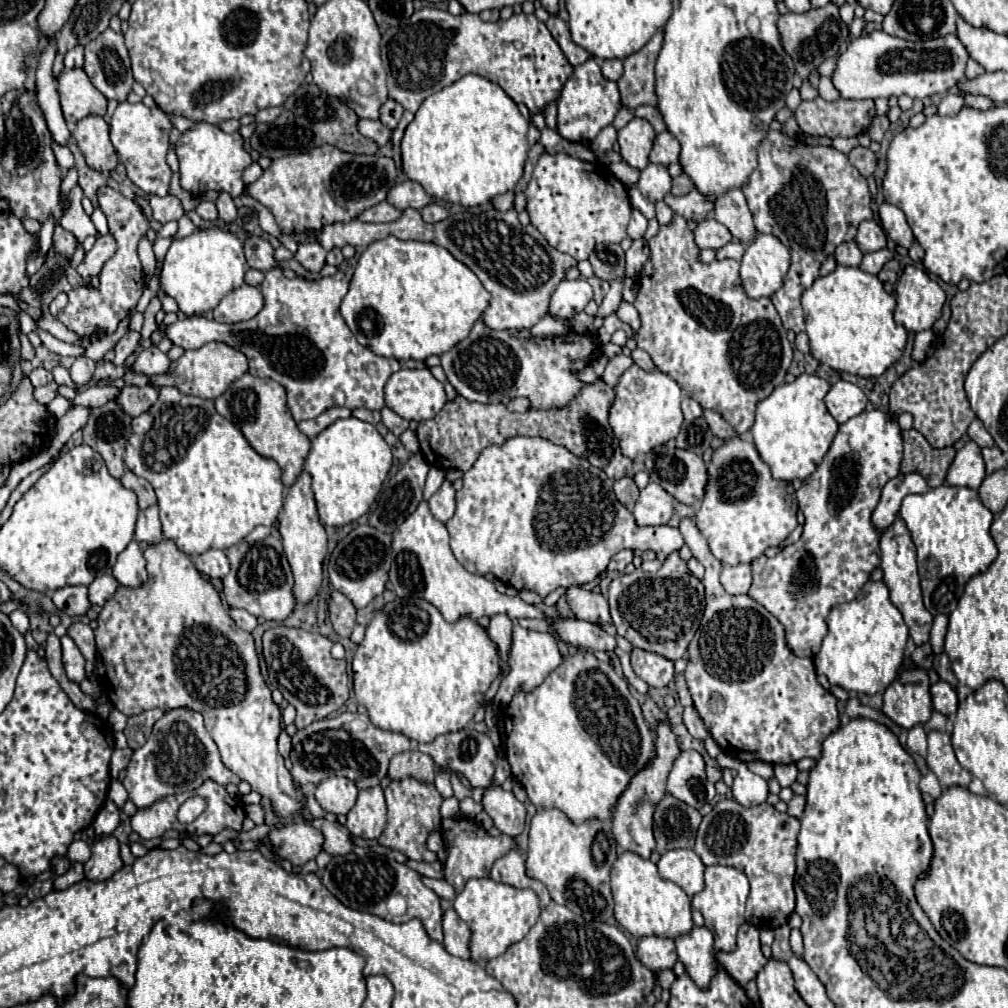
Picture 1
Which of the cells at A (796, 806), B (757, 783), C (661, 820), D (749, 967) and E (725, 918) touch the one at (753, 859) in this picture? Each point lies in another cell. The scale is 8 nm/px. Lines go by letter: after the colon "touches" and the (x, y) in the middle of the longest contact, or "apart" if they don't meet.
A: touches (792, 815)
B: touches (745, 805)
C: touches (696, 832)
D: touches (753, 924)
E: touches (744, 875)

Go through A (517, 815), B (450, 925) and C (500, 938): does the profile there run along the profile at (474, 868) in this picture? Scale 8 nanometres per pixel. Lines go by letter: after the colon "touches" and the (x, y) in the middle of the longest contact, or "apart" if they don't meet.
A: touches (508, 835)
B: apart
C: touches (470, 879)

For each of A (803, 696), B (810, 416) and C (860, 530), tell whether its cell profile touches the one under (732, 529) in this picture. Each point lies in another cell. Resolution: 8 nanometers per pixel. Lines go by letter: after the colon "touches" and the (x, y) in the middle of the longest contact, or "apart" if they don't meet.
A: touches (706, 540)
B: touches (767, 463)
C: touches (796, 498)

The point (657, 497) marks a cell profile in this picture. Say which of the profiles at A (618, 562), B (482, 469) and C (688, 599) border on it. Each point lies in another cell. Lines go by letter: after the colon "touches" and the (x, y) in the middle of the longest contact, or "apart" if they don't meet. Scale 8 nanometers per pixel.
A: apart
B: touches (645, 525)
C: apart

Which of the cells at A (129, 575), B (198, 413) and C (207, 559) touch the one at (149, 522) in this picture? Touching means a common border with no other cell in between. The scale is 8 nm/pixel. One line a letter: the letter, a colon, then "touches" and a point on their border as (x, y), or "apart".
A: touches (138, 543)
B: touches (160, 522)
C: apart

